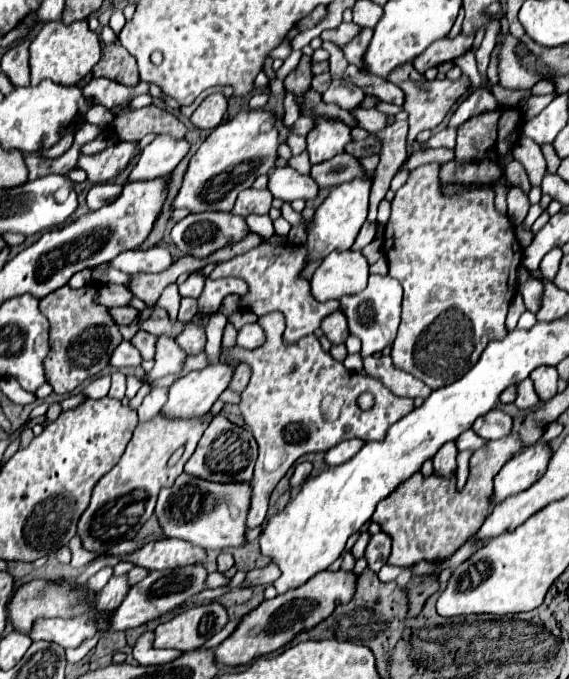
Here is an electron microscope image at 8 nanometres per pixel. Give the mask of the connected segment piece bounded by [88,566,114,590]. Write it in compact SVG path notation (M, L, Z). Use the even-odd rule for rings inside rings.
M104 566L100 572L96 572L96 574L94 574L94 576L88 580L88 582L90 582L88 586L90 586L92 590L100 590L100 586L104 586L104 584L108 582L108 578L110 578L112 570L114 570L112 566Z

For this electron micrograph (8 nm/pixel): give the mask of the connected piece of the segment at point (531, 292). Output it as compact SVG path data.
M534 278L534 280L528 280L520 286L520 294L524 298L524 304L526 304L526 310L530 312L538 312L538 306L542 306L542 290L544 290L544 282Z

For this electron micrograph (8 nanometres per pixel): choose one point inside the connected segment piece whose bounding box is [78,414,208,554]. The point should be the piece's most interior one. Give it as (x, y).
(124, 498)

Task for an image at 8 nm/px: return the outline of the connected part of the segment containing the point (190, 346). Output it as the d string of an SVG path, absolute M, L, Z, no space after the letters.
M188 324L186 330L176 338L176 342L184 350L190 350L188 354L200 354L200 352L204 352L204 346L206 346L206 334L200 332L200 330L204 330L204 328Z

